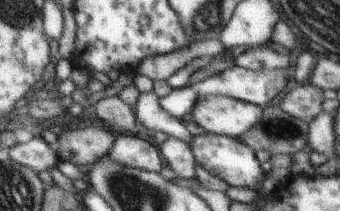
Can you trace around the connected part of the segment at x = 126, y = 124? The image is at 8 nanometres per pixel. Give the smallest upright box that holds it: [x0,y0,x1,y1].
[94,96,137,134]

